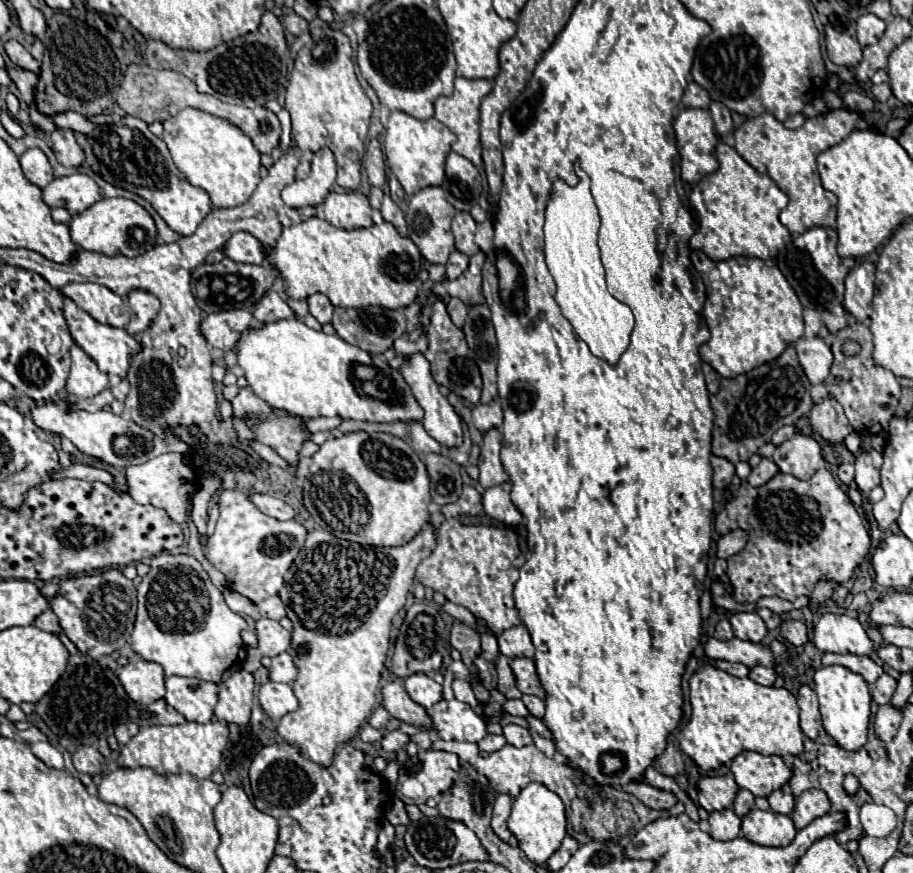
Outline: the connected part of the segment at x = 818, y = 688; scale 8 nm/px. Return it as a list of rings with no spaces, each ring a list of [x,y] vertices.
[[[822,667],[814,675],[814,691],[820,701],[822,725],[826,733],[842,745],[846,751],[858,751],[868,741],[868,723],[870,723],[870,701],[872,695],[868,691],[868,683],[846,667]]]

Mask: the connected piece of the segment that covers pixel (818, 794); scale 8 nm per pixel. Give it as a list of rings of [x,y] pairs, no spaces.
[[[808,789],[796,799],[796,809],[792,813],[792,821],[796,829],[806,827],[816,817],[822,817],[830,811],[830,799],[822,789]]]

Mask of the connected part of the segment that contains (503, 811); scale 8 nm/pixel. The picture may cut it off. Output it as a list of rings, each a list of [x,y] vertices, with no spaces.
[[[500,793],[496,797],[496,803],[494,803],[494,815],[492,815],[492,829],[494,833],[502,839],[502,841],[508,841],[510,839],[510,829],[508,829],[508,817],[510,817],[510,809],[512,809],[512,797],[506,795],[506,793]]]

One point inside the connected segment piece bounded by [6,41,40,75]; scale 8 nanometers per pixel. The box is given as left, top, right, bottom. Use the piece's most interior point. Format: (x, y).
(18, 55)

